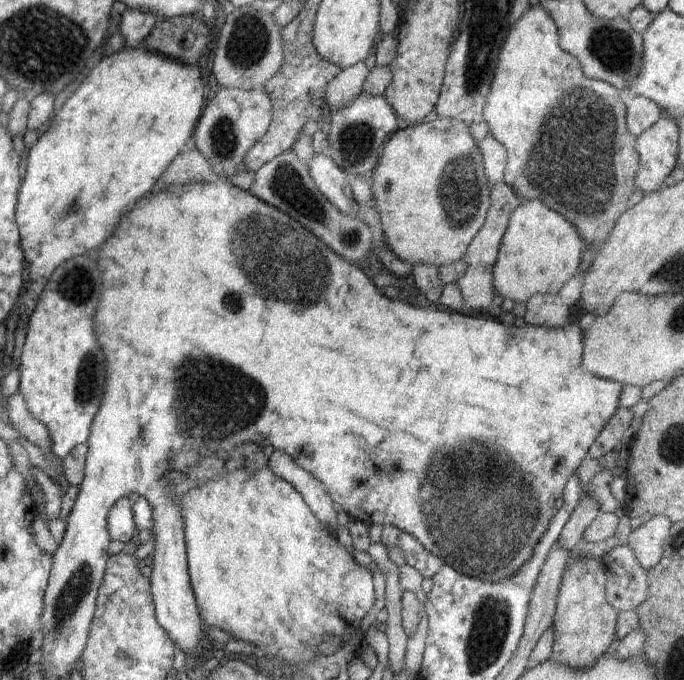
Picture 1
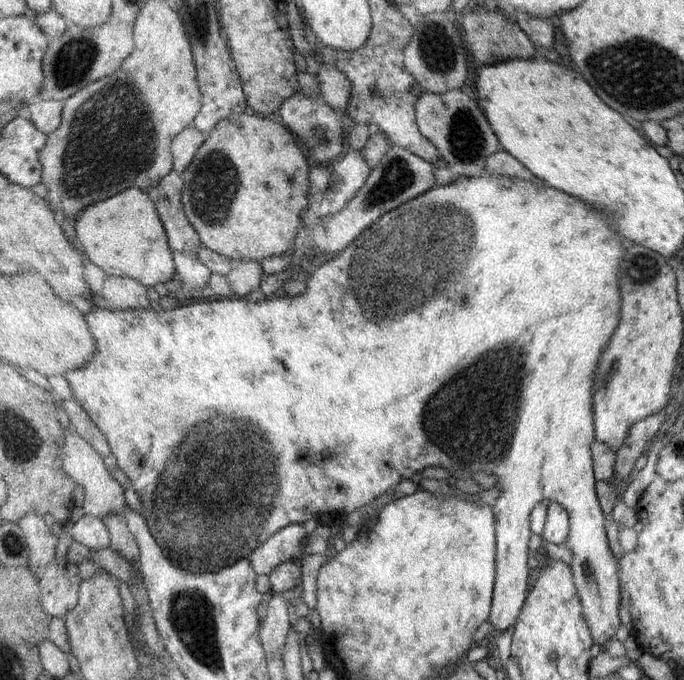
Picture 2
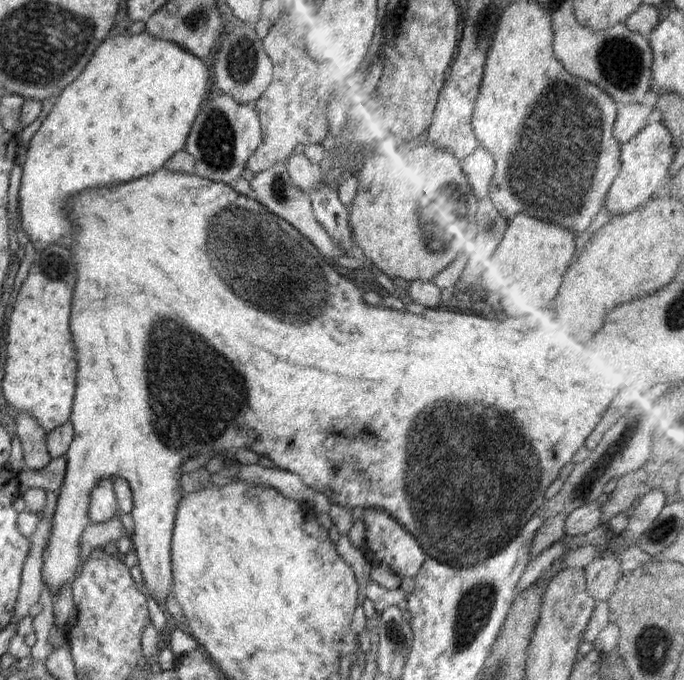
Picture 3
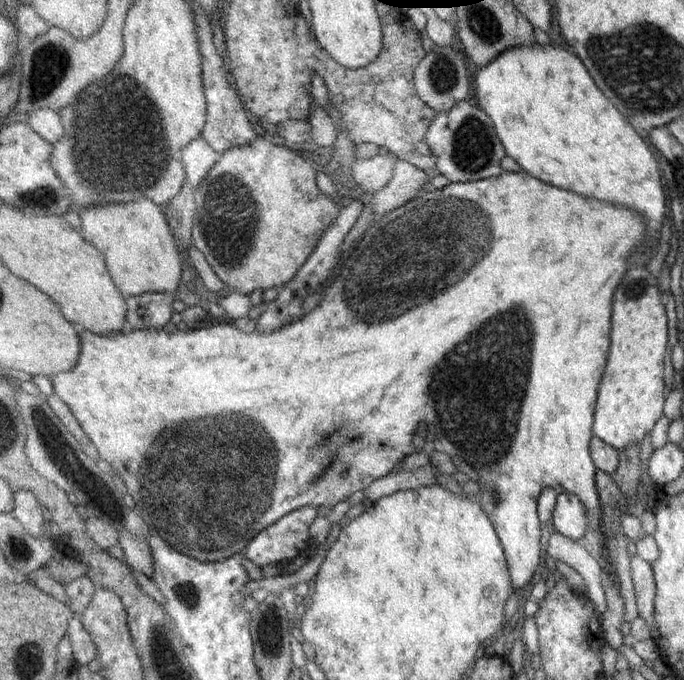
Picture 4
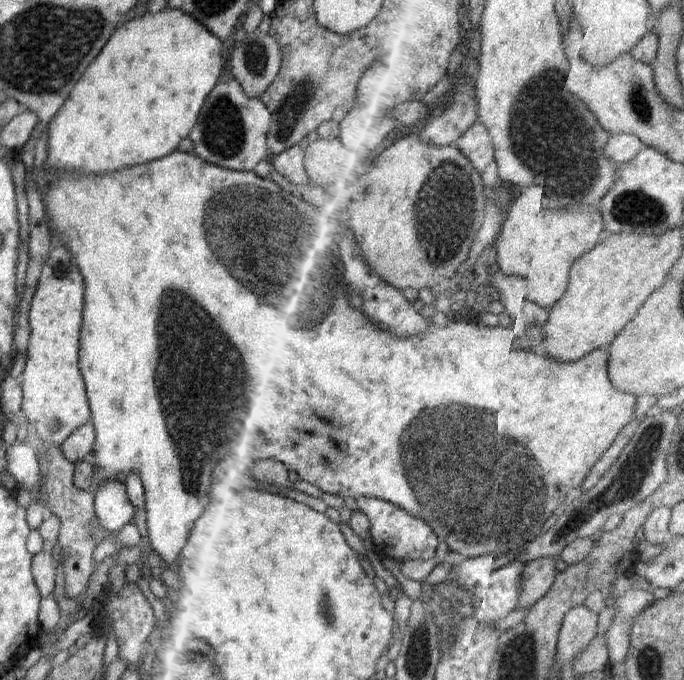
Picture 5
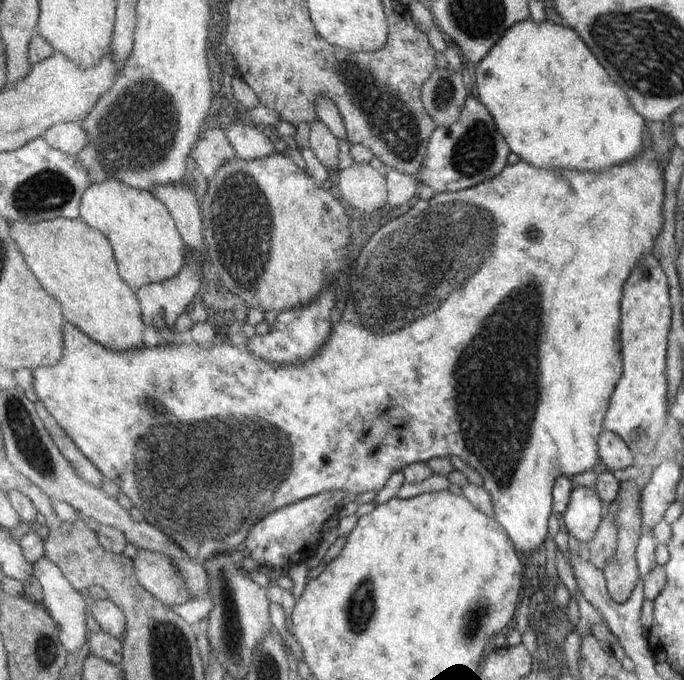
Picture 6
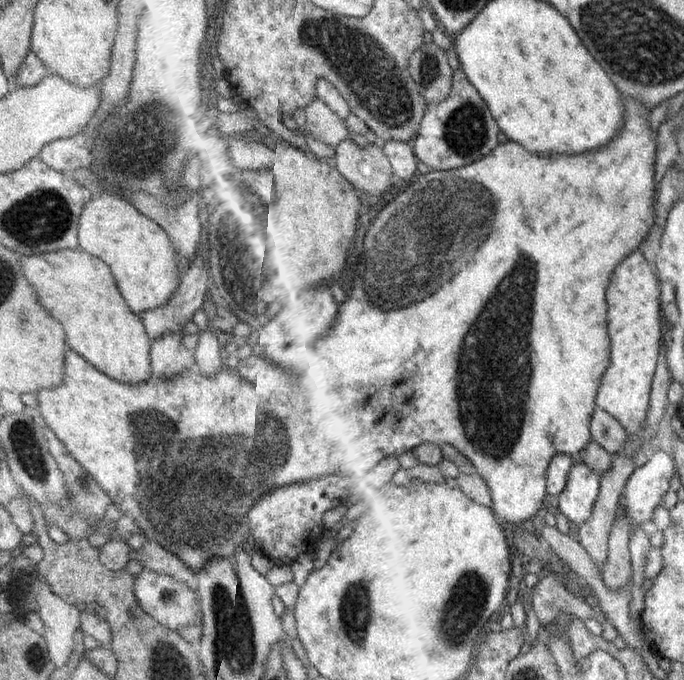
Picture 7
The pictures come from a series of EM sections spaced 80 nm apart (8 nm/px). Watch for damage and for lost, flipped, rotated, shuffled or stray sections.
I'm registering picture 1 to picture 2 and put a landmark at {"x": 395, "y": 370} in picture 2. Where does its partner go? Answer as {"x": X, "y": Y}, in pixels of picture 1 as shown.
{"x": 289, "y": 359}

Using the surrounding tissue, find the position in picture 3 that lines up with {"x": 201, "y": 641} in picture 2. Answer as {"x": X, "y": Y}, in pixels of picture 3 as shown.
{"x": 460, "y": 643}

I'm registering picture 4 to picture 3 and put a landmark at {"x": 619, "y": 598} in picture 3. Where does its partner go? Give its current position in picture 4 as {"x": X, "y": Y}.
{"x": 54, "y": 616}

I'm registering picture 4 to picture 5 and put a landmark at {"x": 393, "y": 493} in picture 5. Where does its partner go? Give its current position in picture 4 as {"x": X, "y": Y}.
{"x": 289, "y": 496}

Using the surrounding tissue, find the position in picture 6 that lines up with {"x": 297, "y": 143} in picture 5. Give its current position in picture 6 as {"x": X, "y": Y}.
{"x": 393, "y": 167}

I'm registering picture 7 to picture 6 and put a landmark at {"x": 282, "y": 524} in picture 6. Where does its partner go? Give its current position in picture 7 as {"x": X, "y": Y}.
{"x": 284, "y": 517}

